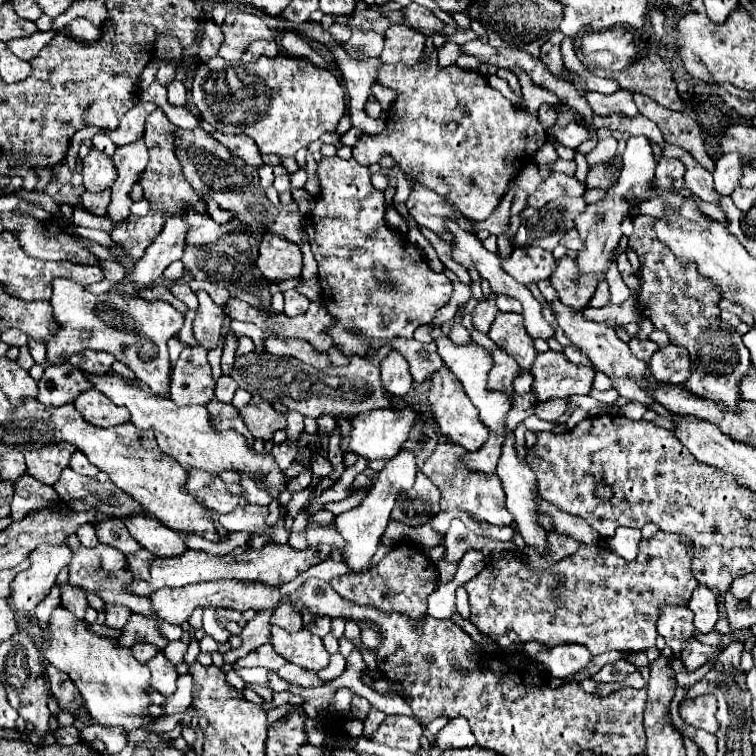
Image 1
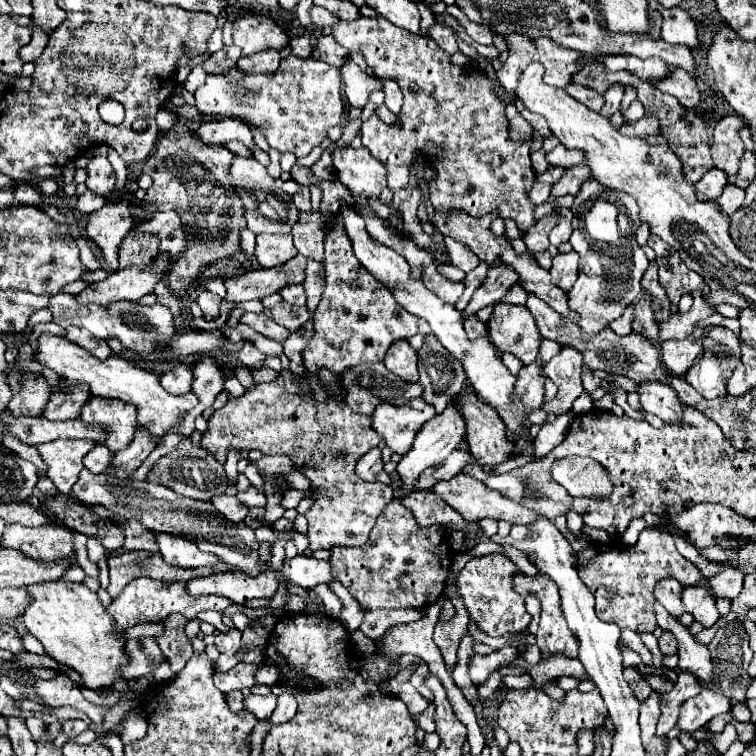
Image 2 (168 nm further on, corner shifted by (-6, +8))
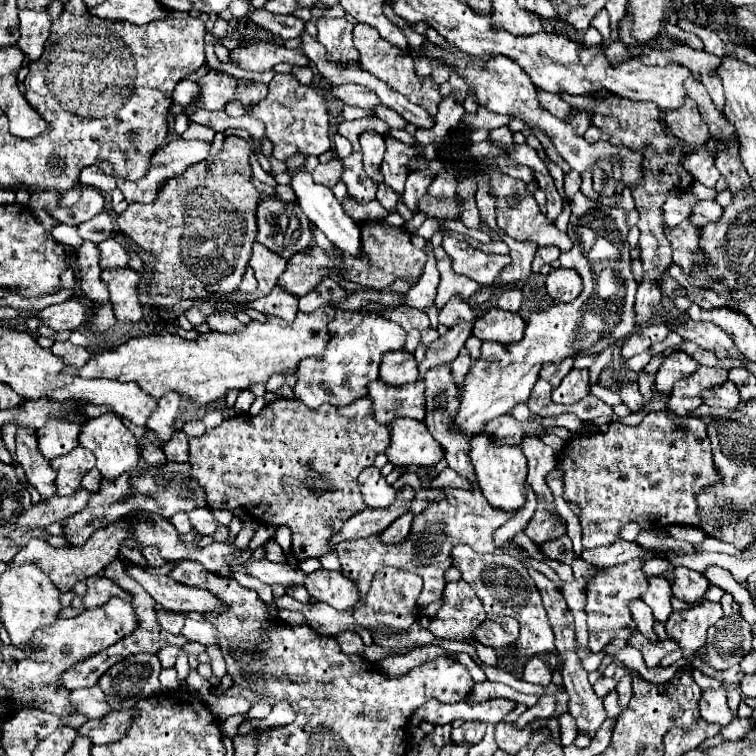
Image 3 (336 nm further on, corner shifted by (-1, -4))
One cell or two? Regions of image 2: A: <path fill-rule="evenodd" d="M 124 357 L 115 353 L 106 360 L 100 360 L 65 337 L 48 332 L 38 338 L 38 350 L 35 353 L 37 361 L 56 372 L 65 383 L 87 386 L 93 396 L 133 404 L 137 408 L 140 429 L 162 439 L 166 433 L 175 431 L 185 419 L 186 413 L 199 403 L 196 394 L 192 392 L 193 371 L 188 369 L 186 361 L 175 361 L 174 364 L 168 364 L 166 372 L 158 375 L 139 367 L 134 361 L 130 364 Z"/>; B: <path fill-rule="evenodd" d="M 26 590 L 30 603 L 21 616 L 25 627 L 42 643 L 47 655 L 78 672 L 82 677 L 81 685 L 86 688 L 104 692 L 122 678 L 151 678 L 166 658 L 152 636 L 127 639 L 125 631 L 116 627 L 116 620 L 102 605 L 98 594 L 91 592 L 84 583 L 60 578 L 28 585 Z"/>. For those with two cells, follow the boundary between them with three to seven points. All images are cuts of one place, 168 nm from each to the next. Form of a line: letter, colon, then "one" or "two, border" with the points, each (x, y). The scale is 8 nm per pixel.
A: two, border (159, 375), (159, 383), (169, 393), (180, 394), (191, 391)
B: two, border (127, 639), (125, 648), (128, 662), (118, 669), (123, 677)

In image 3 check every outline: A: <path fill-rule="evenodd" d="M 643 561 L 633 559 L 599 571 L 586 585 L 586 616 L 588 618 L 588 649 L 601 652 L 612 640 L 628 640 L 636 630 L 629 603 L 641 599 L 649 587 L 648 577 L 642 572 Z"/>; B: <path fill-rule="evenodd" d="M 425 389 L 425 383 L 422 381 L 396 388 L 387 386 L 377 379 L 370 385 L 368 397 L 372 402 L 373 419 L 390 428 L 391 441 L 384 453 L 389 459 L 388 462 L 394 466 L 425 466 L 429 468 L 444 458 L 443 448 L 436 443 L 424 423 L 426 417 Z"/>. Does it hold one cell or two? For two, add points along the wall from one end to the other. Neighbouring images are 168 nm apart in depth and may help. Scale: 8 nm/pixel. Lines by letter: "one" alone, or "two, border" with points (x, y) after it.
A: one
B: two, border (423, 421), (406, 416), (396, 417), (387, 424)

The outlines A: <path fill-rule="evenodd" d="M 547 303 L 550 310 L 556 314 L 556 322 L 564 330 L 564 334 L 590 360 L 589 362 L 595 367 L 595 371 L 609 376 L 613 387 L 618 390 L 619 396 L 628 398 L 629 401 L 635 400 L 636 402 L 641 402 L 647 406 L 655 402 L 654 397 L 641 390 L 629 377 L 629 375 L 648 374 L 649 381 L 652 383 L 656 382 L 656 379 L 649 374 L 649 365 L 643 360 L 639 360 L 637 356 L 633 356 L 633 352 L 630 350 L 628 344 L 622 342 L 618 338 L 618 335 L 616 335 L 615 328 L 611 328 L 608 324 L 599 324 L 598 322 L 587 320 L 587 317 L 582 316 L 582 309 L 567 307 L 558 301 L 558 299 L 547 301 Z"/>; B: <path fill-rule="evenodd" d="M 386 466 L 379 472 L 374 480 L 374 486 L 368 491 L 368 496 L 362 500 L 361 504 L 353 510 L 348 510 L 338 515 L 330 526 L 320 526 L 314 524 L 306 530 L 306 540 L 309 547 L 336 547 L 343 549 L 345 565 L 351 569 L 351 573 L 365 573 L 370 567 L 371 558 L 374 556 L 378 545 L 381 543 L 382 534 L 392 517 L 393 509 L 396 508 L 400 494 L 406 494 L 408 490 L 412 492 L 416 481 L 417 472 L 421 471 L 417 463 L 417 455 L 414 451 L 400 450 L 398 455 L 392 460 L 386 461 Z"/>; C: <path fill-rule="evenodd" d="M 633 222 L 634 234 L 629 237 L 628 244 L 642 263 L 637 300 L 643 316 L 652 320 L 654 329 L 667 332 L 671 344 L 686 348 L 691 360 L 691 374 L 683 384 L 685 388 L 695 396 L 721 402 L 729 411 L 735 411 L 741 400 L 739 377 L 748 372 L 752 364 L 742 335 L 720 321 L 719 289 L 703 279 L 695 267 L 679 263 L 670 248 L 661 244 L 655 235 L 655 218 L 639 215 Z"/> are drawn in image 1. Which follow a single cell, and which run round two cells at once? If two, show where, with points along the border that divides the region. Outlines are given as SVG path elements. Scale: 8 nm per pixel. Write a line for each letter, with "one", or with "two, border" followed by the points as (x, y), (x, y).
A: one
B: two, border (335, 521), (336, 531), (344, 541), (343, 548)
C: one

